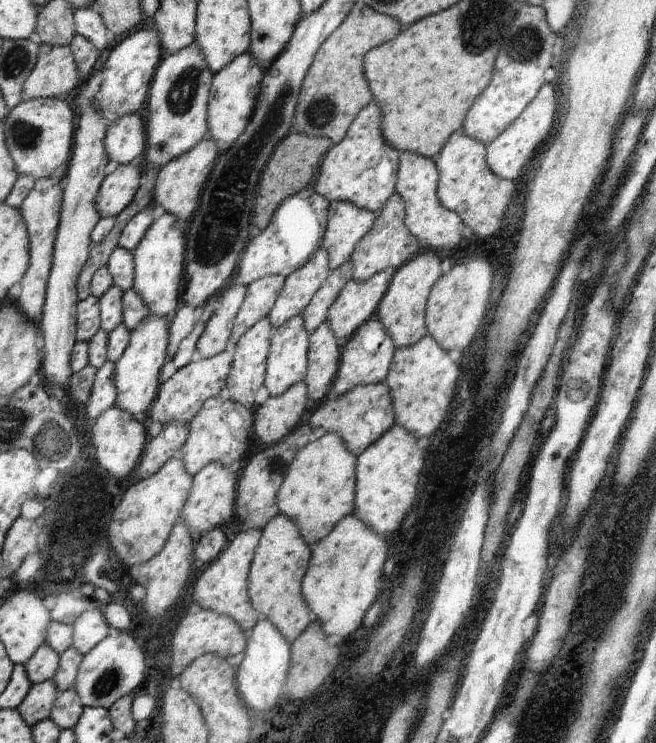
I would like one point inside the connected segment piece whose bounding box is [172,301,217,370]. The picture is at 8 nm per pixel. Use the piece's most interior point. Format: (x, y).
(188, 352)

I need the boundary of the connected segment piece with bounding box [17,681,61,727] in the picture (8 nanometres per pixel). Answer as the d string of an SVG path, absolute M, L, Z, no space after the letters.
M53 681L34 684L17 709L30 727L35 726L38 722L50 718L53 705L60 693Z

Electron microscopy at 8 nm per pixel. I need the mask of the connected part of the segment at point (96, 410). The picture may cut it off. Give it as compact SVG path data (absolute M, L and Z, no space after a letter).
M107 362L96 372L91 398L86 404L88 418L99 418L108 408L117 402L114 362Z

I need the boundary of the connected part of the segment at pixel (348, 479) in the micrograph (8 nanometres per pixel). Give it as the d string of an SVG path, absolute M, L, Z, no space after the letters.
M327 433L323 438L305 445L294 458L278 492L280 512L294 520L302 537L309 546L314 546L346 516L356 510L356 482L358 456L355 456L337 433Z

